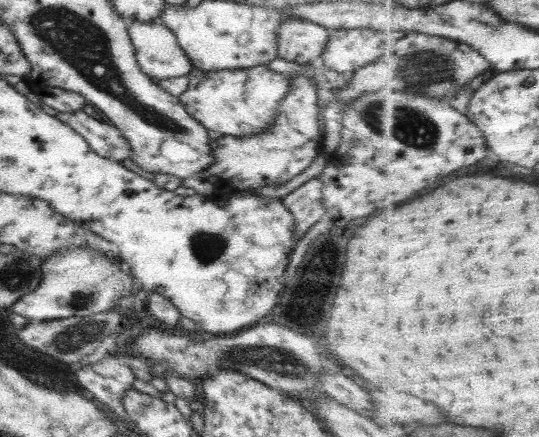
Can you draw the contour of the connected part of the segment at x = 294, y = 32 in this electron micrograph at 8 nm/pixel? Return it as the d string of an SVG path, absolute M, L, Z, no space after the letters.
M286 19L276 33L278 57L298 64L318 63L329 30L306 19Z

